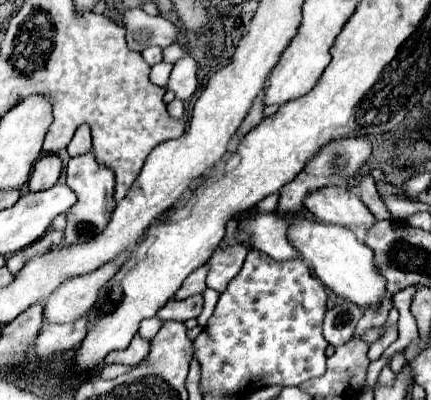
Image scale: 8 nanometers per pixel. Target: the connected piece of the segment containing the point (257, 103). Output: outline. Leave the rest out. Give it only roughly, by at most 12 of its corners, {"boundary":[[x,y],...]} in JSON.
{"boundary":[[264,90],[256,96],[252,110],[238,128],[236,140],[264,120]]}

